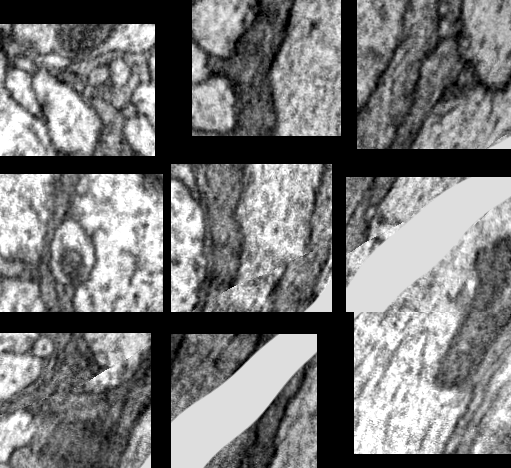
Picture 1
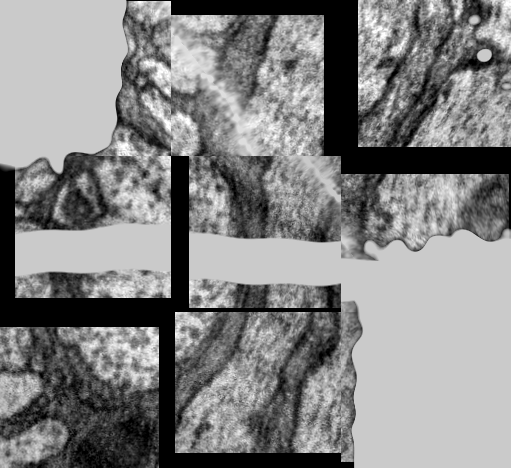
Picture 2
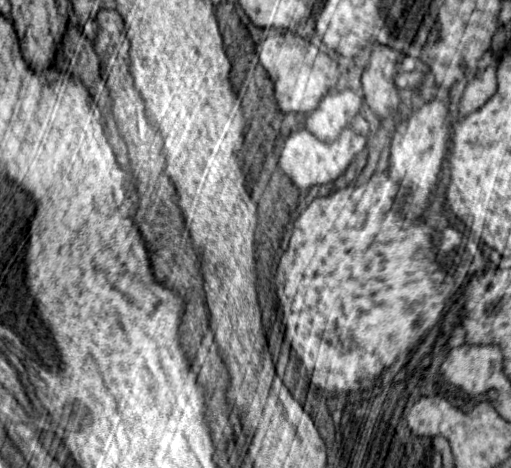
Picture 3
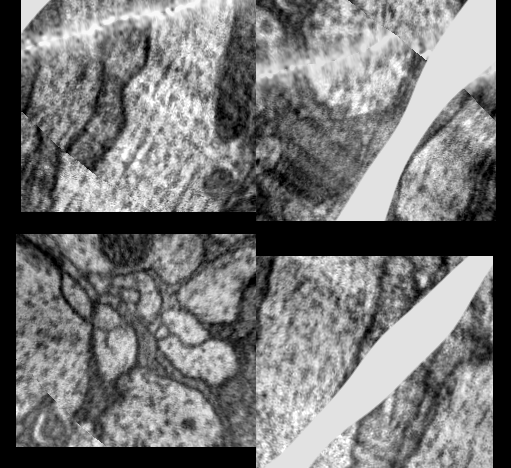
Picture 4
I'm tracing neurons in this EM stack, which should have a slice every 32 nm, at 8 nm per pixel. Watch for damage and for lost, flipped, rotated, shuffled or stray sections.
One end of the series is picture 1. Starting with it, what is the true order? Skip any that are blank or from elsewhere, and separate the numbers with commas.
1, 2, 4, 3

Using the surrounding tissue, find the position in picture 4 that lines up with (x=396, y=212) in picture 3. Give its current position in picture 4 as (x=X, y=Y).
(x=129, y=400)

